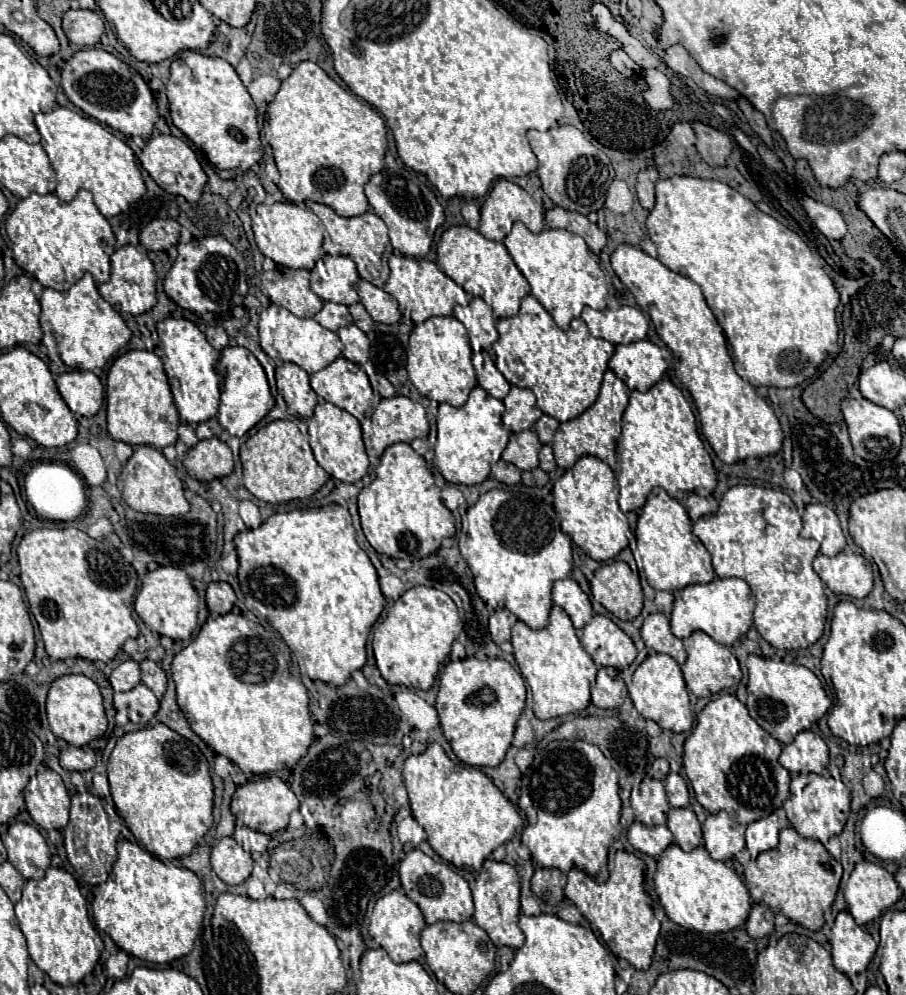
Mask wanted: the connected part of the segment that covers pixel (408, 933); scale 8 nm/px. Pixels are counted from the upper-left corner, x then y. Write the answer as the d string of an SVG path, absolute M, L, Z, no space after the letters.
M398 888L376 902L370 918L370 936L388 952L394 962L412 962L424 956L424 950L420 946L420 932L424 926L426 922L420 908L404 894L402 888Z

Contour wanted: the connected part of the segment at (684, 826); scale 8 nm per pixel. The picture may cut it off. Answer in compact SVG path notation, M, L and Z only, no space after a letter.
M670 808L668 812L668 828L674 834L676 844L690 852L702 844L702 828L700 822L690 808Z

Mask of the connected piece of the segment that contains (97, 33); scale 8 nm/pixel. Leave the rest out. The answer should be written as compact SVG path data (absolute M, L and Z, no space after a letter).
M68 10L62 20L64 34L68 40L82 48L92 48L104 34L104 20L94 10Z

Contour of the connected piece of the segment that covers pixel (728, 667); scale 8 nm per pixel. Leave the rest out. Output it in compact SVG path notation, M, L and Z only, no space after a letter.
M692 632L690 640L684 640L686 652L688 652L688 660L682 666L682 674L686 680L686 686L692 694L696 696L714 696L724 688L730 688L734 684L740 682L742 672L738 666L736 656L730 652L728 646L714 642L706 632Z

